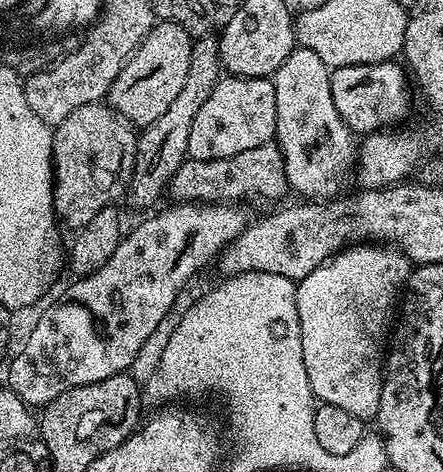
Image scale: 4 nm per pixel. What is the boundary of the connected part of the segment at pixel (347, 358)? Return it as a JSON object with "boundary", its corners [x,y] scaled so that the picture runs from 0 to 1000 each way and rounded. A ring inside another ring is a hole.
{"boundary":[[[813,515],[772,528],[747,551],[716,566],[716,574],[688,583],[688,591],[668,602],[666,640],[679,693],[679,752],[688,752],[688,794],[698,794],[698,820],[713,852],[770,862],[770,871],[806,879],[822,896],[835,894],[835,883],[837,890],[853,886],[869,788],[869,725],[878,714],[878,691],[896,640],[912,619],[930,568],[930,555],[910,542],[903,528],[865,515]]]}

